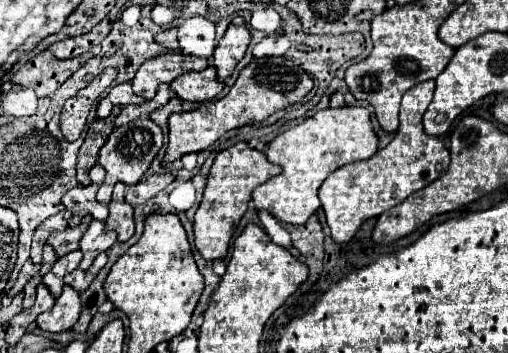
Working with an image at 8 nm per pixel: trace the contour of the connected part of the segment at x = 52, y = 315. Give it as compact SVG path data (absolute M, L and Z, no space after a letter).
M71 286L63 288L63 294L55 300L55 306L37 316L37 326L45 332L63 332L71 330L81 314L81 300L79 292Z

